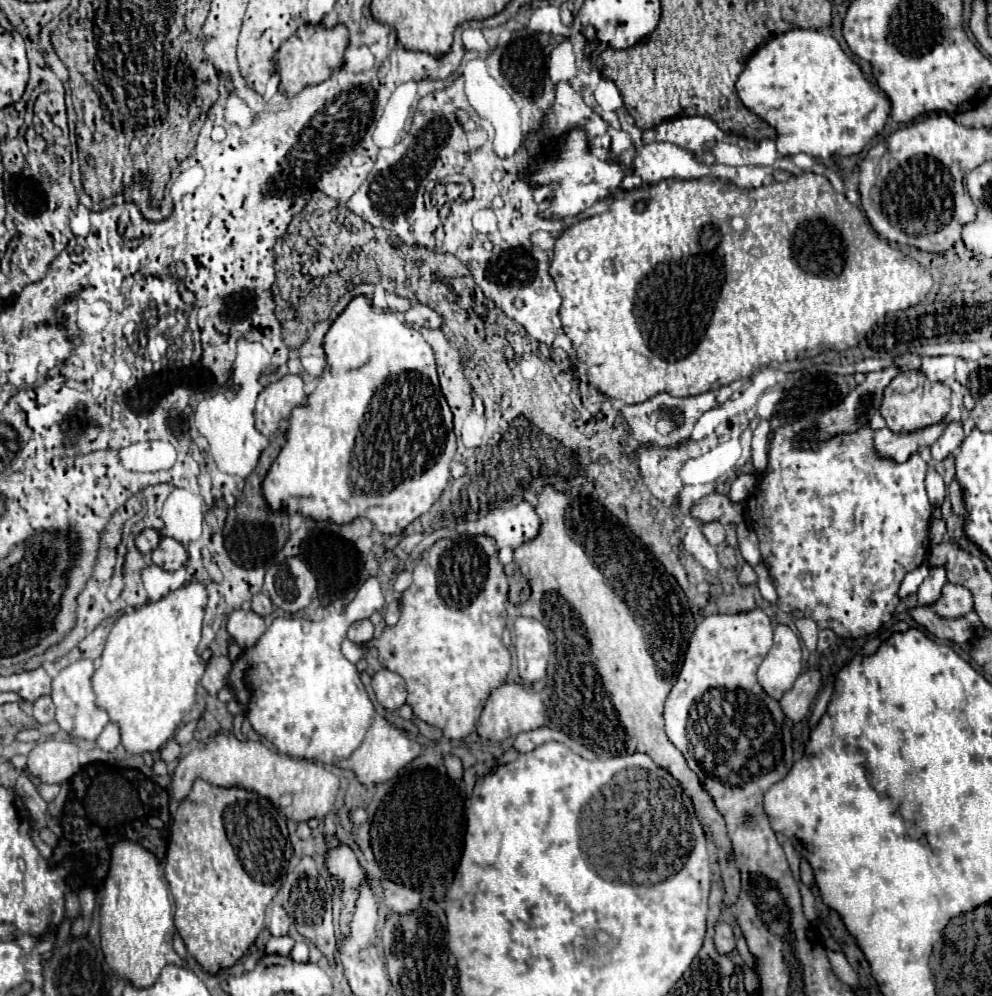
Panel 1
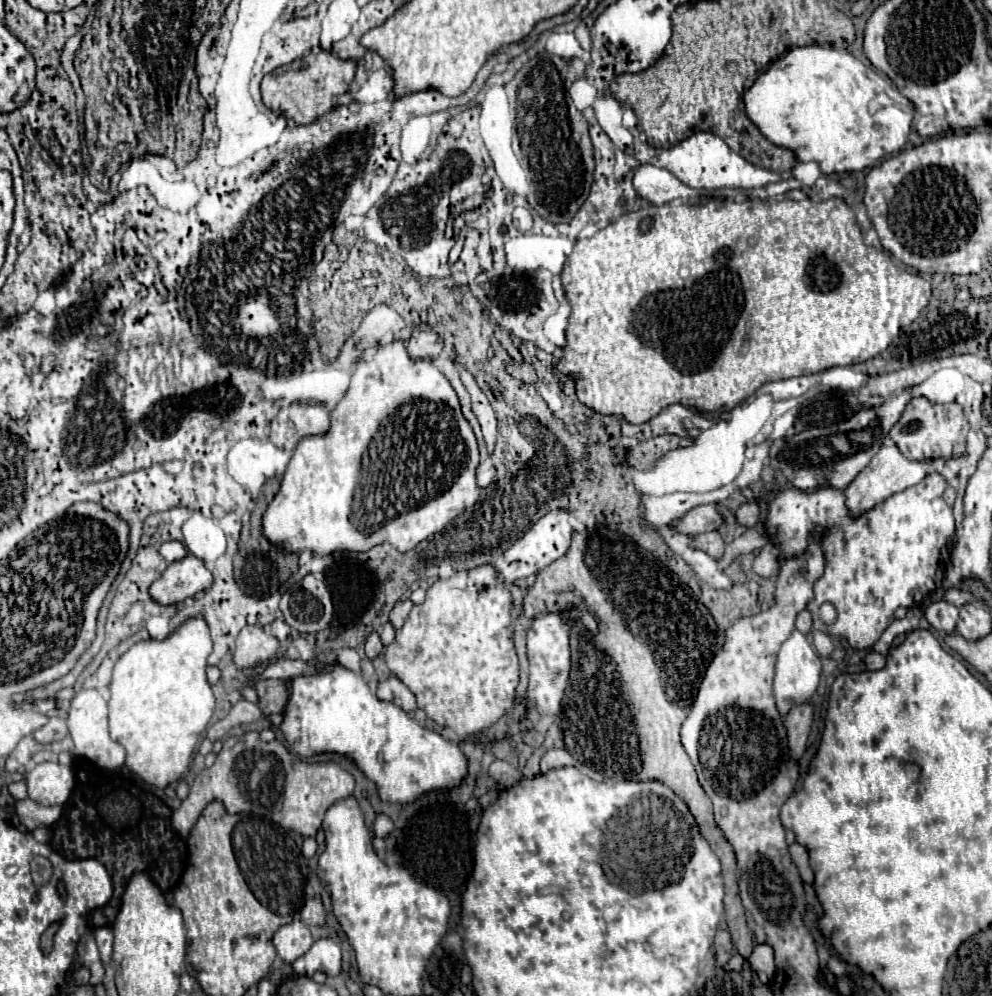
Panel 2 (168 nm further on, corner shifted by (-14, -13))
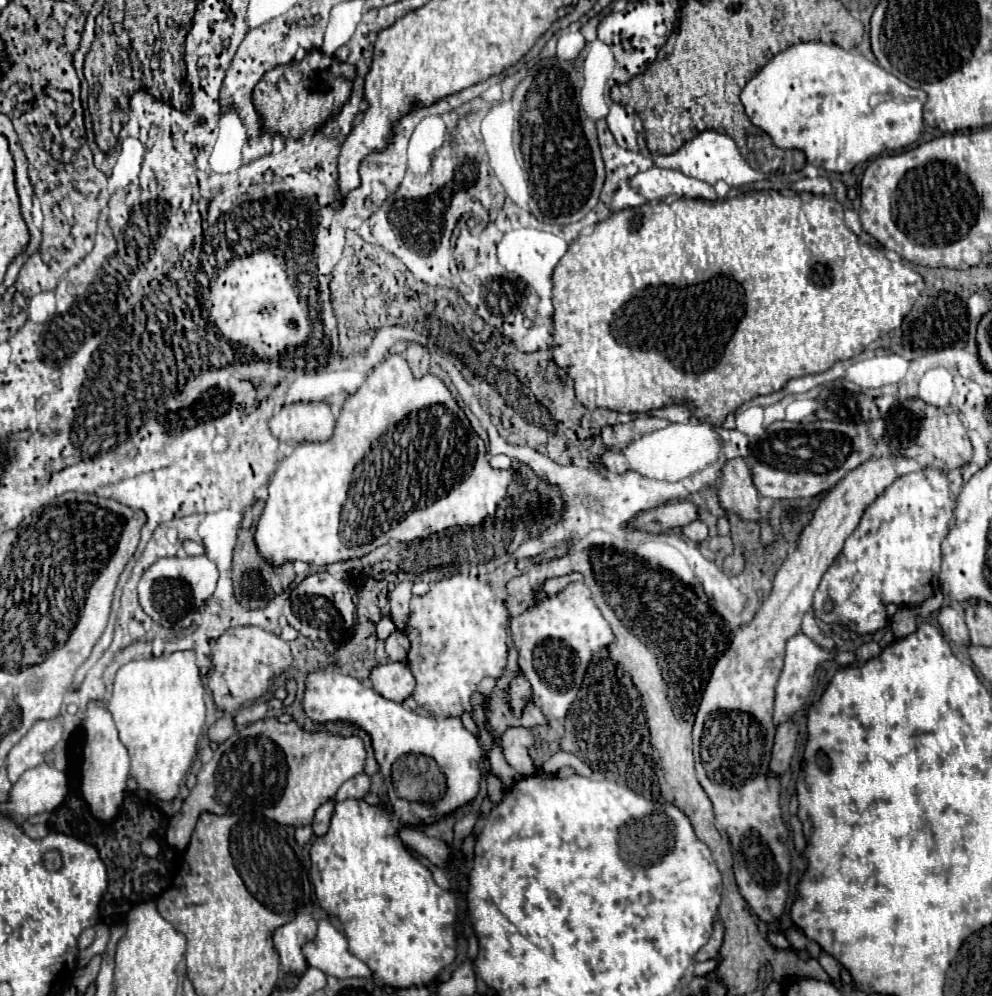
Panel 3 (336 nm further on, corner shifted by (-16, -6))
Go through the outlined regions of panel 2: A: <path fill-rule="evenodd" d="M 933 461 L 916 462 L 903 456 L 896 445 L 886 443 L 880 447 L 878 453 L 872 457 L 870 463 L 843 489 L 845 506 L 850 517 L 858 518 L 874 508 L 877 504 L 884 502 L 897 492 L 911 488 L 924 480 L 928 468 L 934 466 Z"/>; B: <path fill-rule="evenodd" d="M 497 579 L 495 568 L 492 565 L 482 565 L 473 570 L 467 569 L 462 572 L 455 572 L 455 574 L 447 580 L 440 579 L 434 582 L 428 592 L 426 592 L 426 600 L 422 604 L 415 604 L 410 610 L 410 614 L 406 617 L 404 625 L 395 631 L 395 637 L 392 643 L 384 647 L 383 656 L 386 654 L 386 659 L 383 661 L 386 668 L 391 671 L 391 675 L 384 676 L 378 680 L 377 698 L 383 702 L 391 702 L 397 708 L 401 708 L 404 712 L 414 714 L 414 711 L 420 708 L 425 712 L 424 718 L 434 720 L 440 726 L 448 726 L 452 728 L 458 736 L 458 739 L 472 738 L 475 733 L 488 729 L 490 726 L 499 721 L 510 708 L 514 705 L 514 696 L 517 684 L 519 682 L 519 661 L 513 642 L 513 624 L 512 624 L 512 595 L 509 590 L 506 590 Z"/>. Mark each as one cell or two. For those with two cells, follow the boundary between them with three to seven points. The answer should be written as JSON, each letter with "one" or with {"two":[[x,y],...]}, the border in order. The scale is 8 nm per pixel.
{"A":"one","B":{"two":[[392,674],[415,697],[417,707]]}}

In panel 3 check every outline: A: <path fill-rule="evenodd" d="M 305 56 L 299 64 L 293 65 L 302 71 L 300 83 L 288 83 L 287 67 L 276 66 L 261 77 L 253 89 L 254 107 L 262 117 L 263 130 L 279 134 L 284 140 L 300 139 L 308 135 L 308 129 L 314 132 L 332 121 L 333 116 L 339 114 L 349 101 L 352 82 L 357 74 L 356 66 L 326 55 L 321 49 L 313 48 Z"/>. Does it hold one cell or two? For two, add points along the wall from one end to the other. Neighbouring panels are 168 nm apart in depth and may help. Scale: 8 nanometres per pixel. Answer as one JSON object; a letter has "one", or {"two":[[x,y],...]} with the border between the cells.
{"A":"one"}

